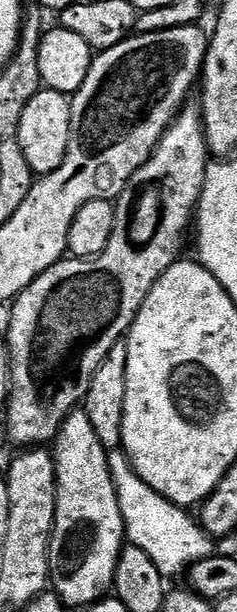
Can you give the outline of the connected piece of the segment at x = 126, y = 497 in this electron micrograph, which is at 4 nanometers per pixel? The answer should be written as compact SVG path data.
M114 449L109 452L110 472L120 505L122 520L126 526L127 540L139 547L156 565L163 577L189 572L194 563L209 559L215 554L214 543L202 532L202 527L193 519L189 510L180 508L165 499L152 485L136 474L134 466L126 456L125 450Z

